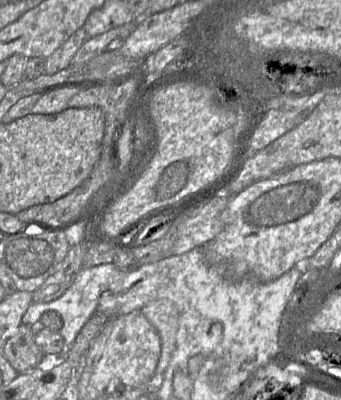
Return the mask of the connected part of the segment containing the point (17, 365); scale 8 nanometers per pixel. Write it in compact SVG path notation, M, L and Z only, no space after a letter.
M21 324L17 333L10 337L2 348L4 356L18 373L31 371L38 366L44 357L42 349L35 343L35 331L36 327L32 327L31 325L27 324Z

